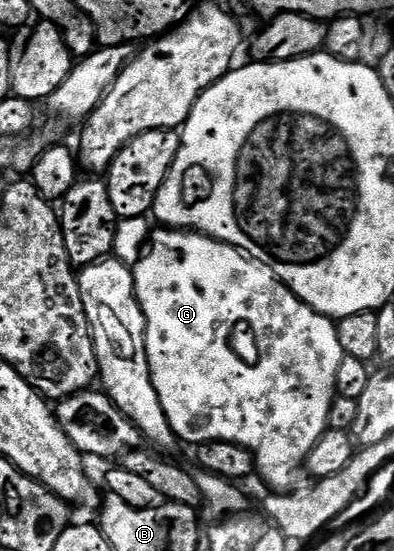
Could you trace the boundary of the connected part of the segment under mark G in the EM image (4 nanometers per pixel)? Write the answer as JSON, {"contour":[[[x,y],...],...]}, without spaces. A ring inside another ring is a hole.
{"contour":[[[165,226],[151,231],[142,256],[138,263],[133,265],[132,271],[136,298],[144,310],[146,319],[146,353],[152,374],[152,386],[156,386],[156,394],[160,394],[160,406],[164,406],[164,414],[168,414],[168,422],[178,435],[179,441],[186,443],[187,440],[191,446],[213,440],[236,442],[254,455],[257,475],[259,477],[262,475],[274,487],[271,489],[293,489],[296,484],[294,479],[297,478],[298,471],[300,473],[303,471],[312,446],[316,446],[318,439],[328,431],[328,410],[336,395],[334,390],[336,370],[340,370],[340,362],[343,358],[337,323],[331,317],[312,310],[312,306],[308,306],[299,296],[292,294],[290,287],[268,266],[264,266],[264,262],[253,260],[239,248],[213,240],[211,236],[204,236],[201,232]]]}

